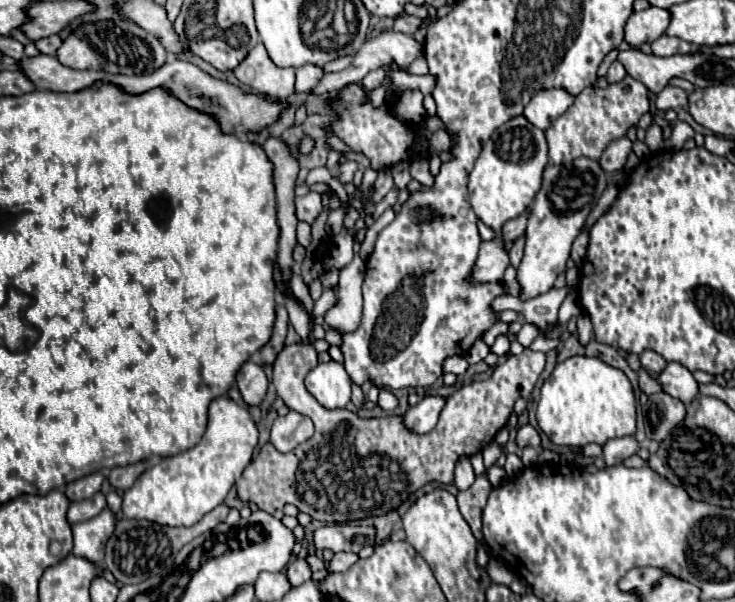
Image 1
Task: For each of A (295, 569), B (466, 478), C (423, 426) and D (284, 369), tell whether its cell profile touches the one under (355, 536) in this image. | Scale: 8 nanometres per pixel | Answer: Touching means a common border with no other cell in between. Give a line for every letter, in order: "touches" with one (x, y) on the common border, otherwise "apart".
A: apart
B: apart
C: apart
D: touches (337, 522)

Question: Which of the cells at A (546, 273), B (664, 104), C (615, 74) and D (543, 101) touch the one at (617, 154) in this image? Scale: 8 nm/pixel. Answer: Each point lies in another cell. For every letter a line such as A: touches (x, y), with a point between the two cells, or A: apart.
A: touches (602, 168)
B: apart
C: apart
D: apart

